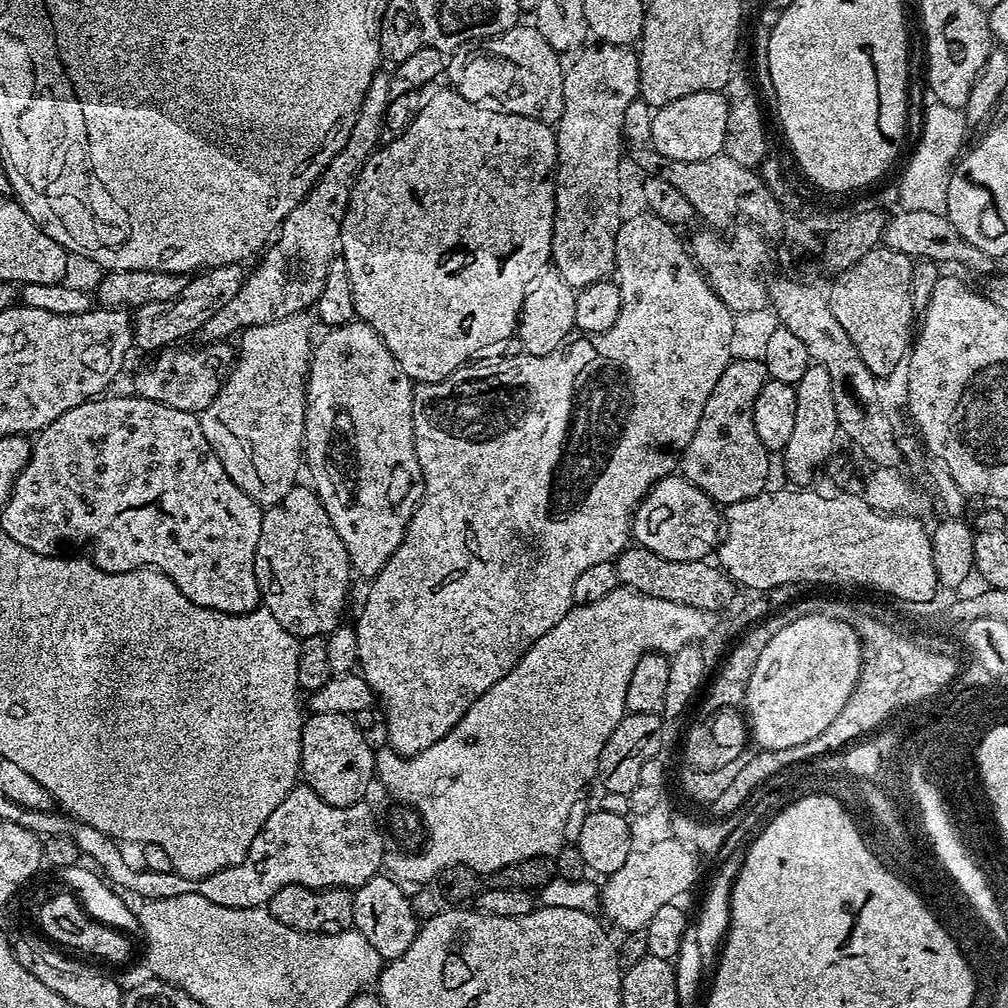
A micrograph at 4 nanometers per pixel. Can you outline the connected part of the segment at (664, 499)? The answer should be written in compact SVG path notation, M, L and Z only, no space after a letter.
M673 474L658 481L644 496L644 501L636 508L632 518L632 535L635 543L672 560L704 560L713 555L714 549L722 539L722 512L716 501L712 500L698 486L694 486L683 475Z

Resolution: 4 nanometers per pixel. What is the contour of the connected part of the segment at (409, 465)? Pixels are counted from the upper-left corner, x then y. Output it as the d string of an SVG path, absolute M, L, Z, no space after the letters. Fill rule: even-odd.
M354 319L349 324L328 328L325 333L325 336L321 340L319 337L318 343L313 347L308 365L302 456L306 461L306 472L312 475L311 487L316 493L316 497L324 503L326 514L330 514L330 522L334 526L334 530L338 530L338 538L342 538L342 542L346 546L346 554L350 558L353 569L359 575L361 572L365 578L371 578L380 573L382 566L386 566L386 562L394 554L394 550L398 550L416 505L424 496L424 475L420 469L418 454L414 446L414 394L412 393L414 381L404 373L402 366L398 366L394 354L390 354L390 350L386 350L382 338L378 338L376 331L363 320Z

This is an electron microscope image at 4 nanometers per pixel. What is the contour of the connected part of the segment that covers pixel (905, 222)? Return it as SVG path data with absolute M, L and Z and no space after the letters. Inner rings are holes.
M900 210L889 219L885 226L883 247L893 248L902 254L913 258L923 258L944 262L944 260L957 260L964 268L970 268L974 272L992 274L997 271L997 257L983 252L978 246L974 246L966 238L958 234L958 230L948 221L944 212L931 212L930 210Z

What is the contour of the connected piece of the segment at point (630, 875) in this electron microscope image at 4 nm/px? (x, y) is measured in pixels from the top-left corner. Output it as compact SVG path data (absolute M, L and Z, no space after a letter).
M675 838L660 840L653 848L637 847L622 866L603 881L600 908L624 932L645 928L660 907L679 901L696 884L697 853Z

